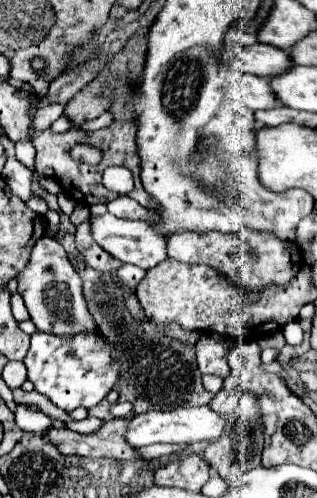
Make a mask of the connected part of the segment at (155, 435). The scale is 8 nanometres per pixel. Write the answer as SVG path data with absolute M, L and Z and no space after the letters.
M177 407L171 411L147 411L133 417L125 437L133 447L153 445L153 443L195 443L195 441L215 441L227 421L217 415L211 407Z

